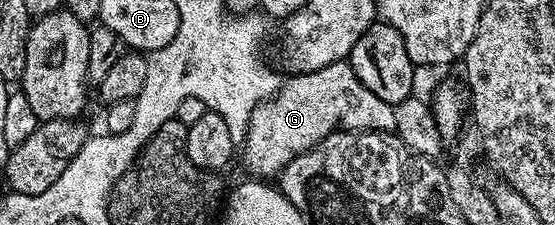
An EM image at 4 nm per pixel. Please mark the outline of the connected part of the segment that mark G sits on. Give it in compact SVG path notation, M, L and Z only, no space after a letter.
M348 60L336 61L319 71L299 73L290 78L290 81L282 83L281 90L277 94L274 92L268 99L258 101L249 116L249 128L245 130L243 144L245 144L245 165L253 172L250 174L254 178L276 178L281 170L287 167L287 163L291 163L291 159L303 155L312 145L317 145L327 135L338 131L393 133L395 127L393 106L383 103L383 99L379 99L379 95L367 91L367 87L363 87L363 83L359 83Z

